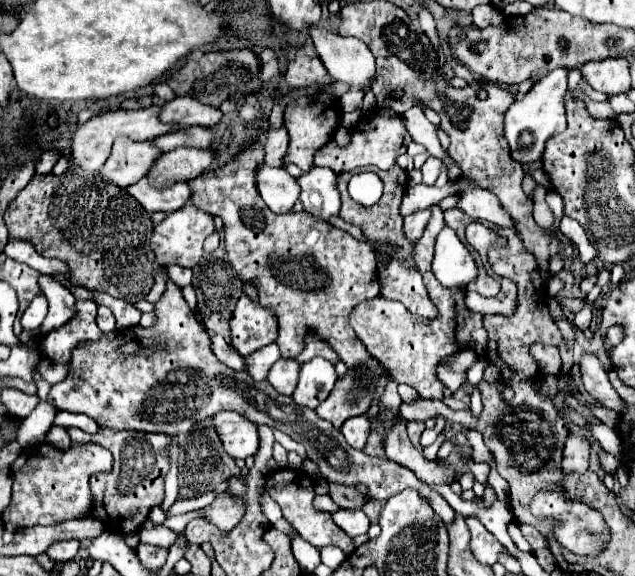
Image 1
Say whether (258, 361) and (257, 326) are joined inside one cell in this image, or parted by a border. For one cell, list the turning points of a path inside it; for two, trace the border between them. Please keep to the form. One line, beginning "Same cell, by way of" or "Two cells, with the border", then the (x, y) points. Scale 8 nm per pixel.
Two cells, with the border (244, 357), (269, 344), (276, 343)

